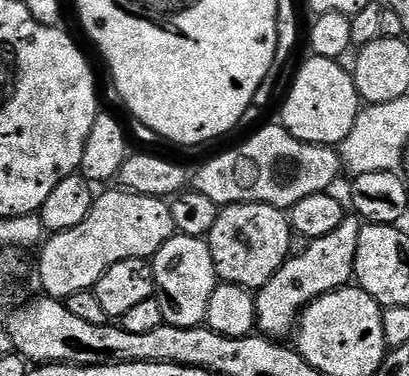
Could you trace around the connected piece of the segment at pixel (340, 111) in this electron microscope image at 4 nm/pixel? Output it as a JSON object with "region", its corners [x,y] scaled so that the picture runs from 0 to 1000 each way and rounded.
{"region":[[[765,149],[729,186],[707,234],[707,258],[687,287],[682,319],[709,356],[746,383],[829,388],[848,356],[858,356],[858,335],[868,335],[888,269],[873,250],[861,199],[846,184],[841,191],[834,176],[822,160]]]}

